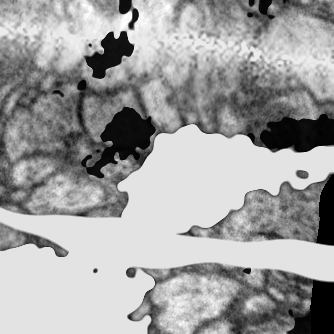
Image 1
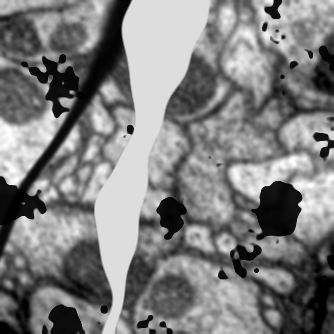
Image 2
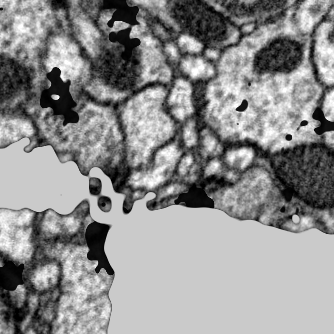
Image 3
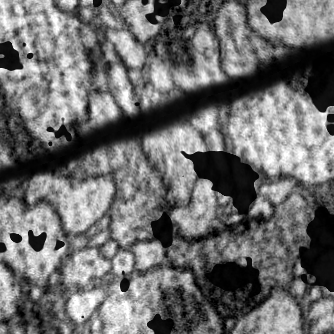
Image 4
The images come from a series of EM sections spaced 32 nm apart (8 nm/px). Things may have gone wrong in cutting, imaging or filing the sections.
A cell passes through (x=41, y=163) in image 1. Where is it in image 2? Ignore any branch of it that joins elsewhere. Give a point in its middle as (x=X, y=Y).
(x=228, y=17)

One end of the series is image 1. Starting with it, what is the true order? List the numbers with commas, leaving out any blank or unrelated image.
1, 3, 4, 2

